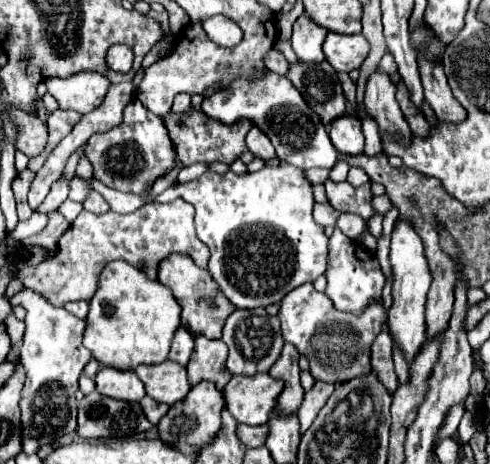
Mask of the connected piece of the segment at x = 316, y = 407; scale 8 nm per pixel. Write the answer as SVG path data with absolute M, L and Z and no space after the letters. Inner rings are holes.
M316 381L314 387L310 391L304 393L304 401L298 409L298 419L300 419L300 425L302 425L302 431L306 431L312 421L316 419L316 413L324 407L324 403L328 401L328 397L332 395L336 385L332 383L324 383L324 381Z

